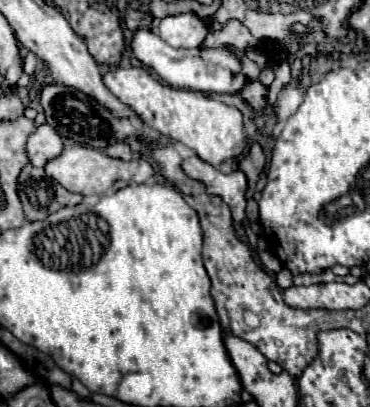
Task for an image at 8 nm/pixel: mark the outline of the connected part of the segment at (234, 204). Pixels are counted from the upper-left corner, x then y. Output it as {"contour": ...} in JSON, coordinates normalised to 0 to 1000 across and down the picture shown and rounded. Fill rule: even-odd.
{"contour":[[[505,386],[495,396],[495,420],[516,440],[543,445],[565,479],[597,484],[619,504],[619,514],[630,523],[630,538],[641,548],[657,548],[665,536],[662,516],[668,504],[662,486],[668,435],[662,435],[662,425],[630,420],[630,425],[608,430],[592,415],[581,415],[576,405],[543,396],[538,386]]]}

